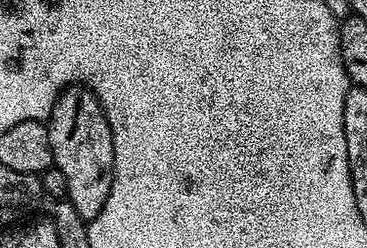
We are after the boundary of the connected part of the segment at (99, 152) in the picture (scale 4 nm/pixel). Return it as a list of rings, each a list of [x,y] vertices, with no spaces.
[[[70,85],[55,101],[47,126],[53,150],[53,166],[63,169],[63,177],[67,177],[67,201],[75,205],[79,217],[87,221],[99,217],[99,209],[103,209],[107,193],[111,193],[113,188],[115,174],[115,149],[108,115],[88,87]]]

